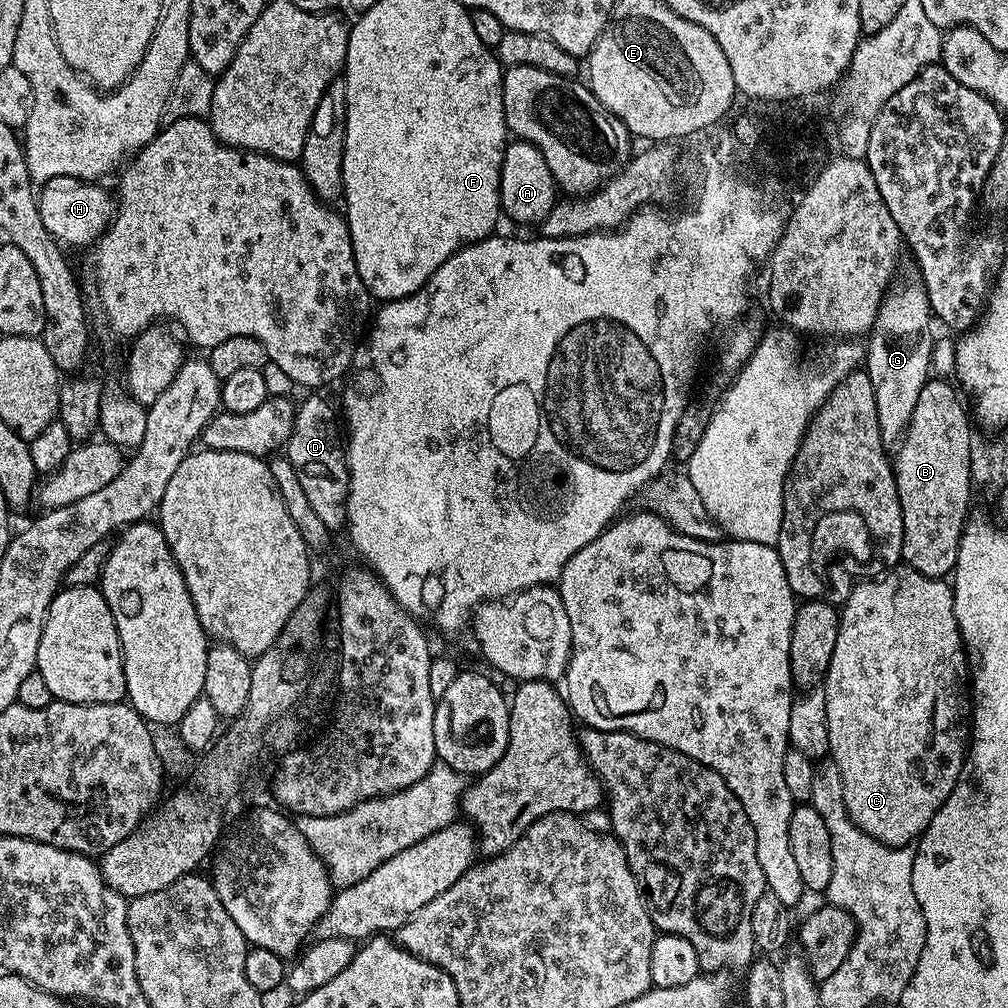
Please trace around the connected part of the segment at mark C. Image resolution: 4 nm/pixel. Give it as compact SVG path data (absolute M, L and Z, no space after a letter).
M907 566L889 568L875 578L857 582L839 609L839 614L838 642L834 642L834 654L830 658L828 673L824 675L822 685L826 698L826 720L829 722L830 759L838 766L838 774L842 774L842 798L853 822L866 834L870 834L870 838L889 844L892 848L902 848L919 841L930 826L934 814L938 814L946 798L950 798L970 747L970 669L968 654L964 651L964 639L960 637L958 618L954 614L952 584L944 578L918 574L918 570Z

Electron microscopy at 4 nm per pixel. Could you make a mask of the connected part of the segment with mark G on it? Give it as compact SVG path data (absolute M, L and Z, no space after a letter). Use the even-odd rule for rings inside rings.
M915 275L897 279L884 293L884 300L876 311L876 321L866 340L866 371L874 386L878 426L886 446L899 445L903 440L910 414L918 406L918 394L922 394L922 386L930 378L934 336L928 333L928 323L933 320L924 283Z

